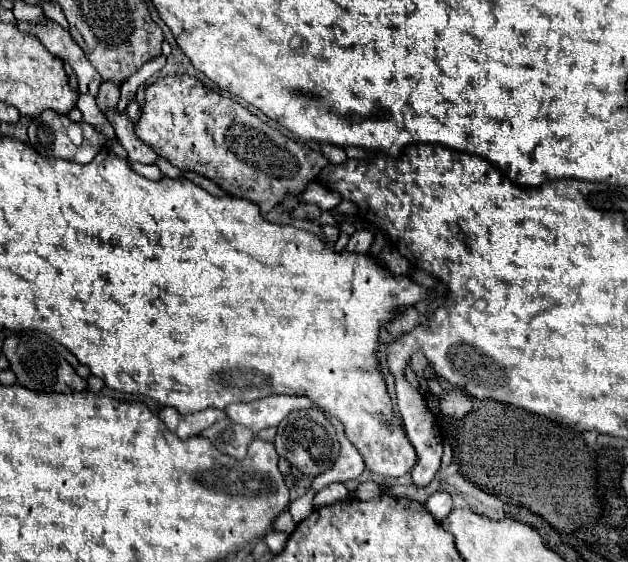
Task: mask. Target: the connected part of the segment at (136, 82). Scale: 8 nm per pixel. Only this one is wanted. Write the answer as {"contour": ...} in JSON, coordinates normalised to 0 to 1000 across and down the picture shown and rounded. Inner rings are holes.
{"contour":[[[248,101],[248,105],[242,105],[242,109],[236,109],[220,130],[213,130],[204,144],[197,144],[194,151],[191,151],[191,180],[188,180],[188,198],[194,198],[194,205],[201,205],[201,190],[204,190],[204,183],[217,173],[217,158],[223,155],[223,151],[229,151],[245,130],[252,130],[258,119],[261,119],[261,112],[264,112],[264,101]]]}

